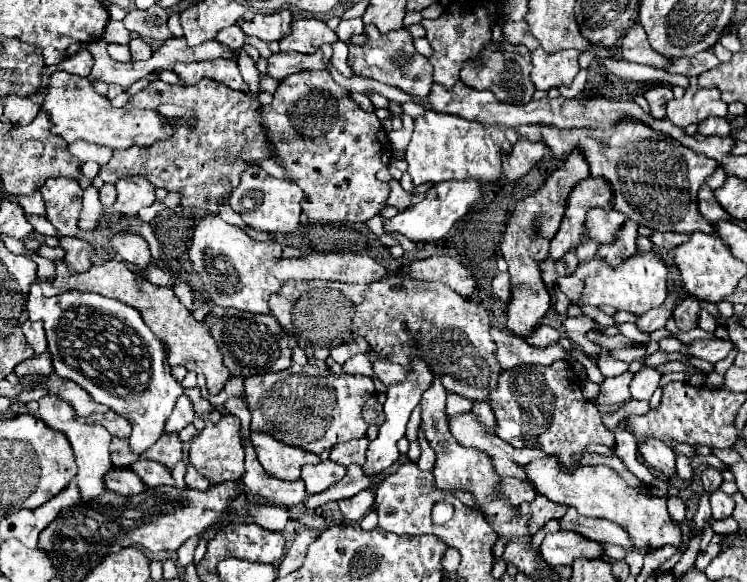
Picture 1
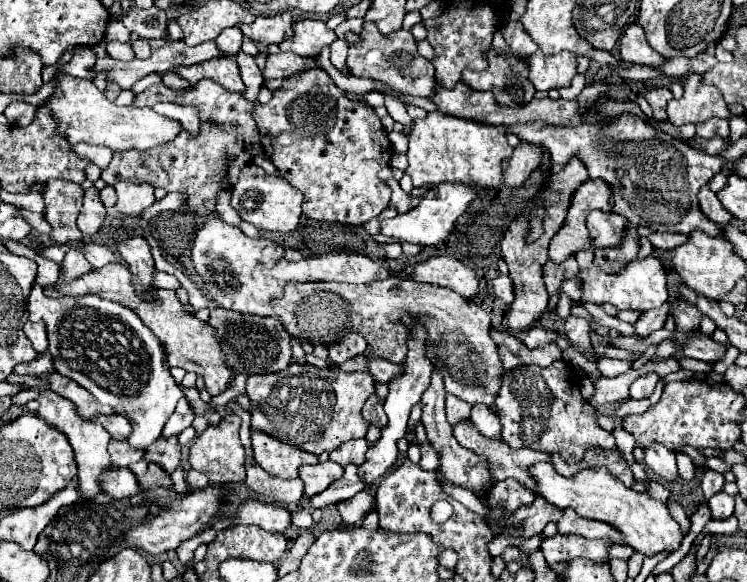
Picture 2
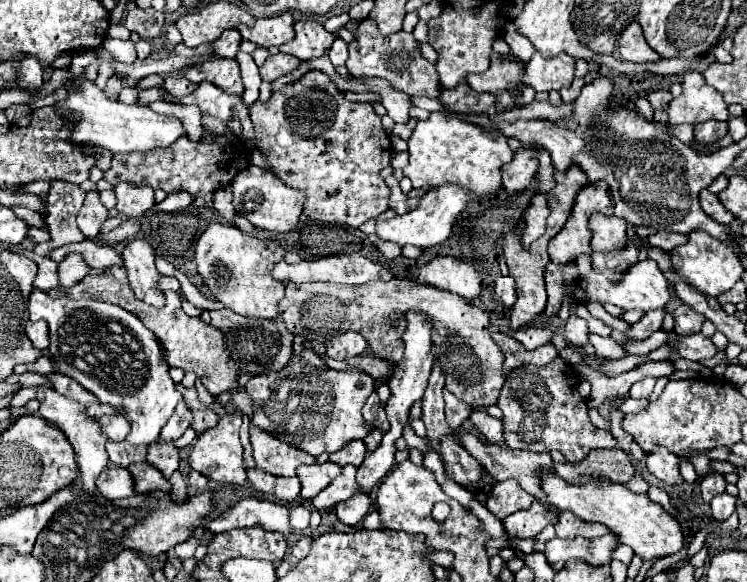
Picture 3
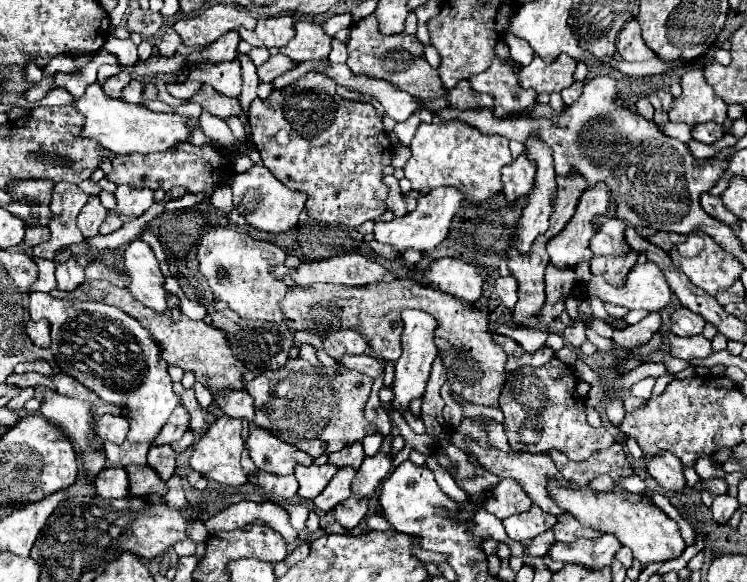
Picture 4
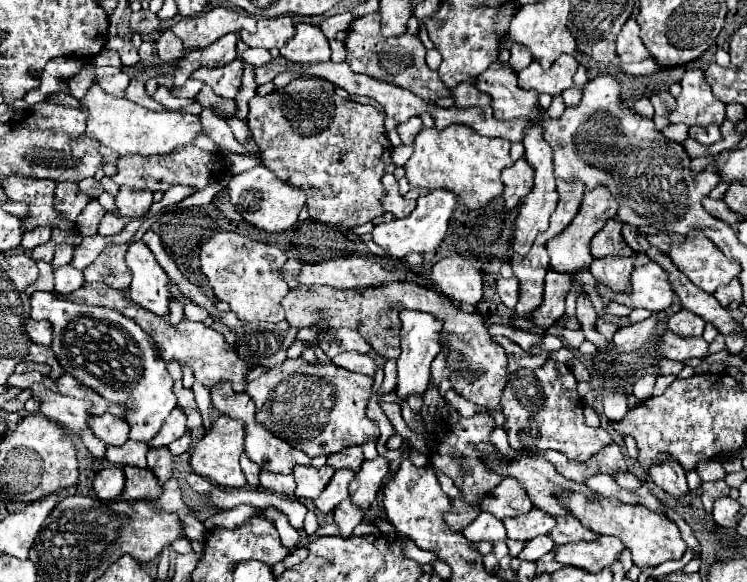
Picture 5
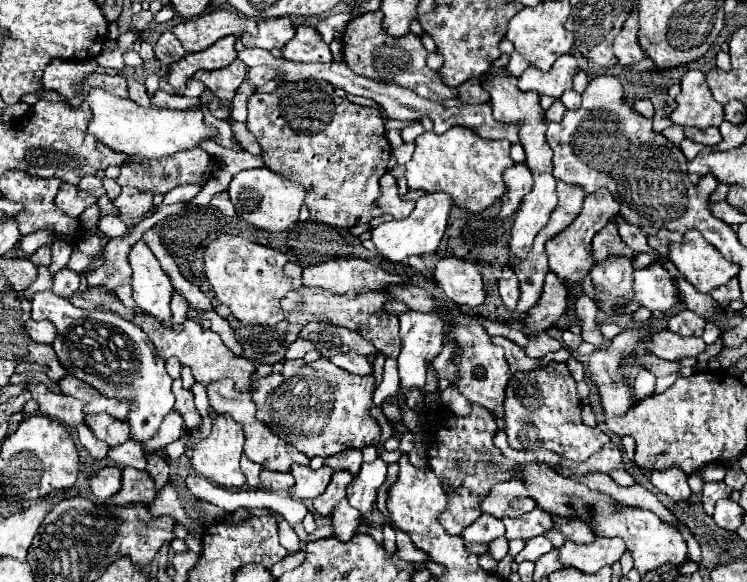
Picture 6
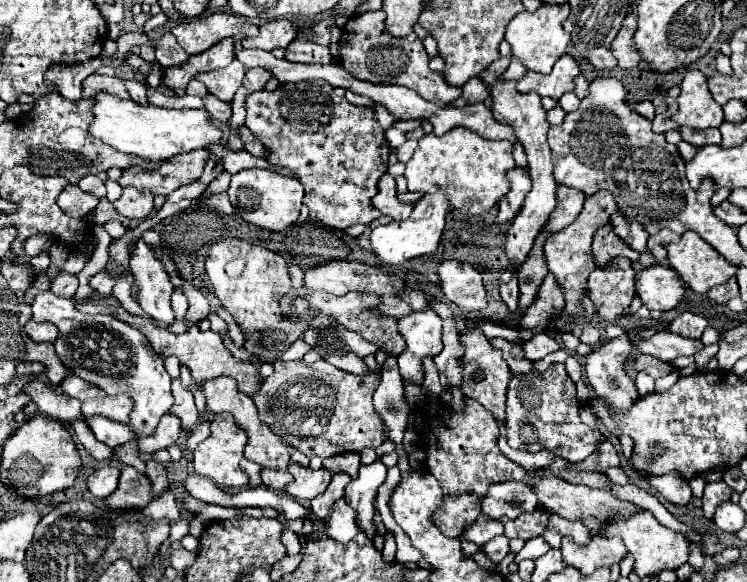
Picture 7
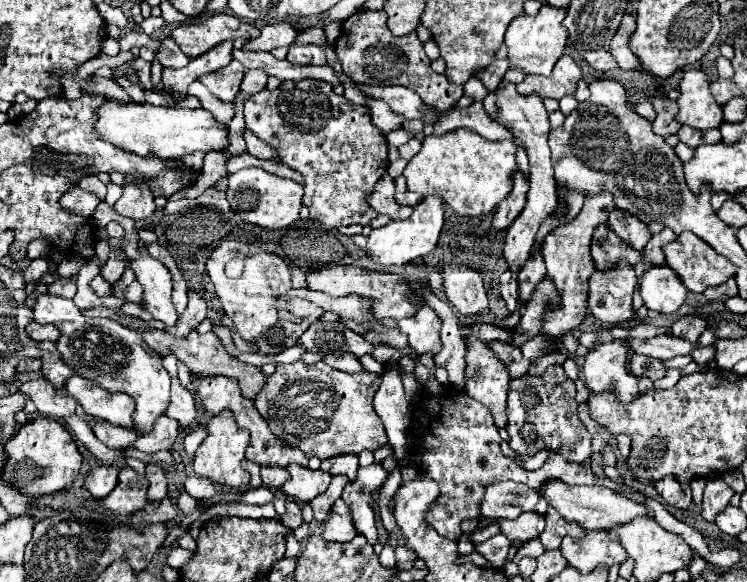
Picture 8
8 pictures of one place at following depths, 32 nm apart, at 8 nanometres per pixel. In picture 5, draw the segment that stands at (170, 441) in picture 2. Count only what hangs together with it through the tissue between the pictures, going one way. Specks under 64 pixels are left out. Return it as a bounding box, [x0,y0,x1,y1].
[148,448,174,484]

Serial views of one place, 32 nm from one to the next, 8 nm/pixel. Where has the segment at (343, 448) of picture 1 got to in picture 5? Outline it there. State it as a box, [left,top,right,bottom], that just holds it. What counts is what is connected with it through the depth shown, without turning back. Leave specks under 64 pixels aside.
[328,446,364,472]

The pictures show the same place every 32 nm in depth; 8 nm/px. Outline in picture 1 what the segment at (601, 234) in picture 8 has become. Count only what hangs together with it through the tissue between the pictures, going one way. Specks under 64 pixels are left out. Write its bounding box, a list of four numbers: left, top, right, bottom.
[586,208,620,242]

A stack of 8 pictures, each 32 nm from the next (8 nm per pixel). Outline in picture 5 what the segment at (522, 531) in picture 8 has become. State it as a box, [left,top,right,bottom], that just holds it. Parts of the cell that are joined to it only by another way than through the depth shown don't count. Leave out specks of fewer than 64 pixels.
[504,506,556,542]

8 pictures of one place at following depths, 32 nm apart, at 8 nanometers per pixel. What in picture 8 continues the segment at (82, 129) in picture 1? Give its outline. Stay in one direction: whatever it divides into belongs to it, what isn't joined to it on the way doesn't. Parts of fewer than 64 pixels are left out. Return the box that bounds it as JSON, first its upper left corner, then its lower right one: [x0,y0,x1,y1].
[94,98,228,160]

